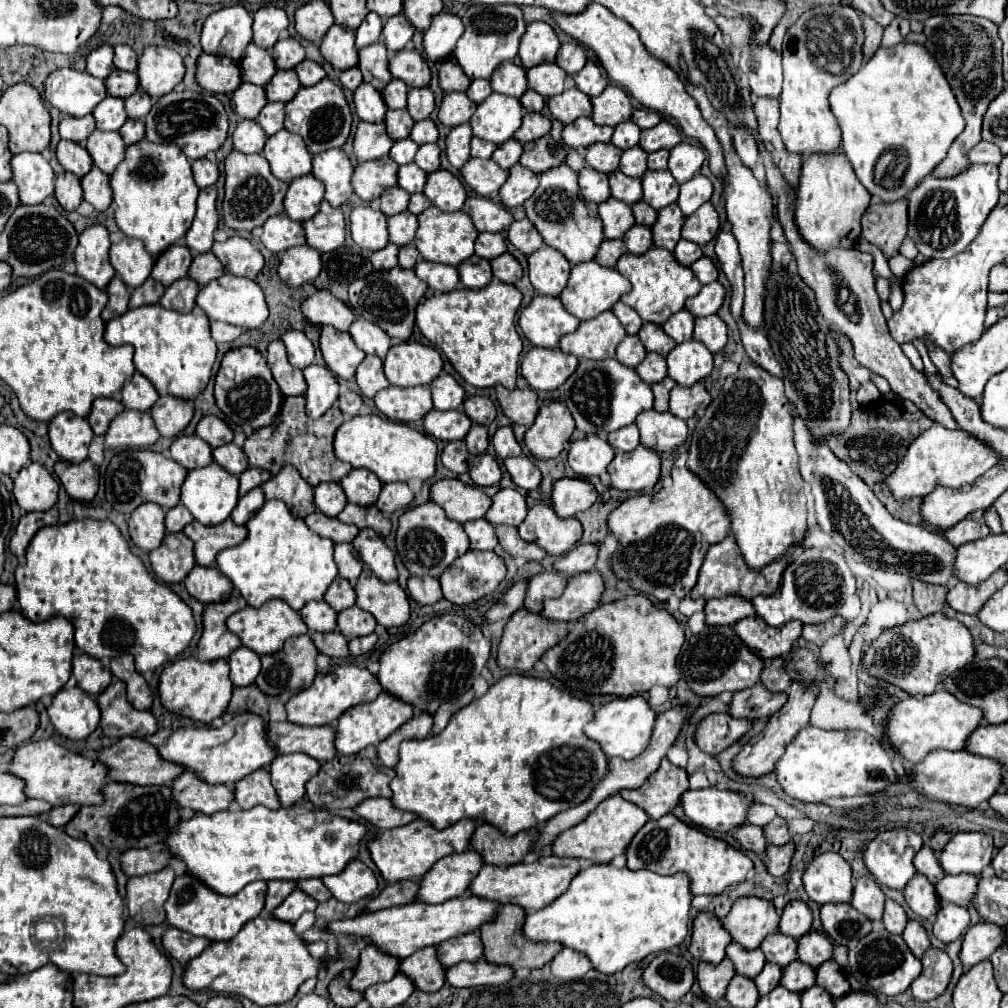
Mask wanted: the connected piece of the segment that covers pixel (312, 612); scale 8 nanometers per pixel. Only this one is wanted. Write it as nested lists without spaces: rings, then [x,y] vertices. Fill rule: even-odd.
[[[310,601],[302,607],[300,611],[304,623],[308,625],[308,629],[314,633],[314,631],[334,631],[336,629],[336,611],[326,605],[326,601]]]

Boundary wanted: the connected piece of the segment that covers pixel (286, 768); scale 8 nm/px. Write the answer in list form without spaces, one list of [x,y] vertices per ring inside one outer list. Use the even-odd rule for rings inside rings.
[[[292,753],[286,757],[274,757],[270,765],[272,785],[278,793],[282,807],[292,807],[306,795],[306,783],[318,773],[320,763],[306,753]]]

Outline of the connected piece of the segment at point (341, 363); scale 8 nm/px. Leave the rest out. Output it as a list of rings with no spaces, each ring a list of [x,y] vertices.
[[[322,327],[320,331],[320,351],[326,361],[326,367],[342,379],[352,379],[356,367],[366,357],[350,337],[350,333],[336,331],[334,327]]]

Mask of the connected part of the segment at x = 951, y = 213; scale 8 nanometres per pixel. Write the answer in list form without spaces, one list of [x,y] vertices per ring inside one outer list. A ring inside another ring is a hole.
[[[970,165],[968,171],[952,179],[936,179],[926,175],[922,183],[910,193],[908,237],[916,243],[926,259],[950,259],[962,253],[974,237],[978,237],[988,213],[998,203],[998,167],[996,165]]]

